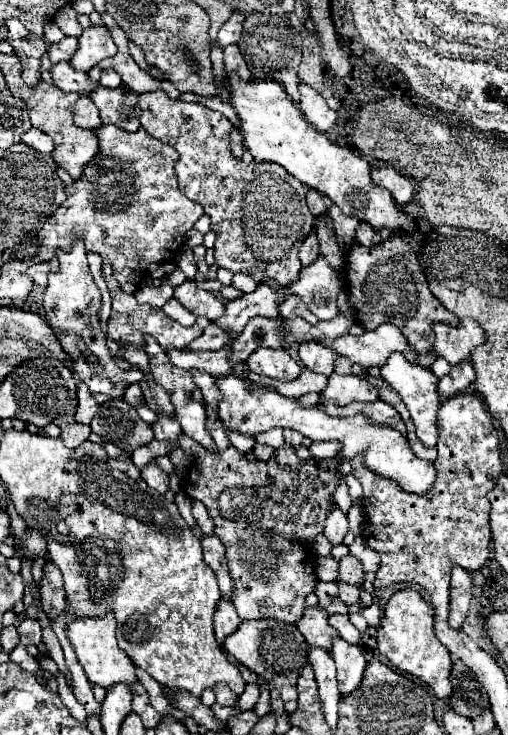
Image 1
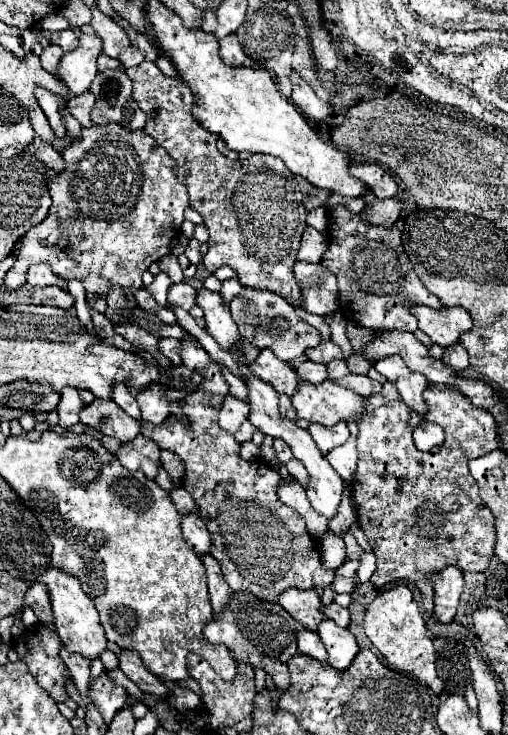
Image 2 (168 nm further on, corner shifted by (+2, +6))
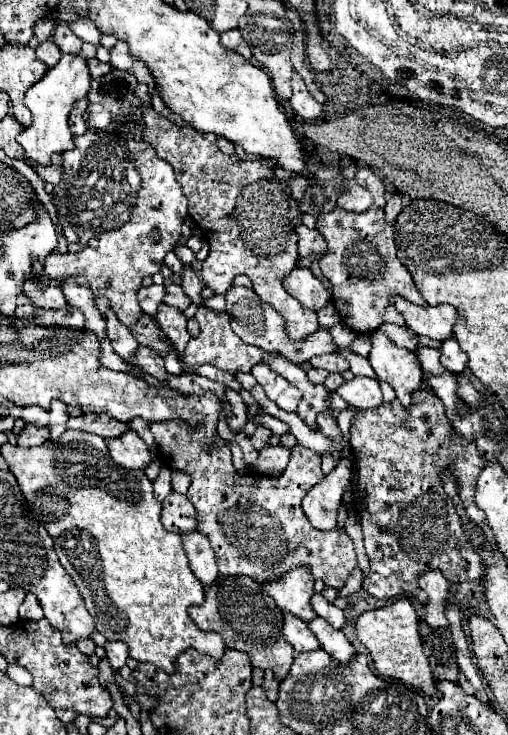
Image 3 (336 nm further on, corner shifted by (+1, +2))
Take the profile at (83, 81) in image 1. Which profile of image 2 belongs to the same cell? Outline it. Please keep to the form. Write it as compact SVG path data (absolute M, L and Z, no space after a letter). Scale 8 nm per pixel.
M49 45L47 49L43 49L43 53L41 53L41 57L39 57L43 69L49 71L51 75L57 75L57 67L59 67L61 55L63 55L63 49L59 49L57 45Z

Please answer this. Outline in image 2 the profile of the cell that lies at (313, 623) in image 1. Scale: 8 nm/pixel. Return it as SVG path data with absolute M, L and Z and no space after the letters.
M287 589L279 595L279 605L305 629L317 631L319 623L325 621L321 613L321 599L315 589L301 591L301 589Z

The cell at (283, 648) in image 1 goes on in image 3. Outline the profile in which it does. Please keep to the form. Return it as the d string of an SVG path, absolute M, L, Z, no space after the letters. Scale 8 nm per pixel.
M218 577L218 581L214 581L210 587L206 587L206 597L204 597L204 603L202 605L192 605L188 609L188 615L196 621L196 625L204 631L216 631L222 635L226 647L230 649L236 649L236 651L244 651L248 653L250 657L250 663L254 667L260 667L260 669L272 669L276 679L282 681L288 671L290 671L290 665L294 661L294 649L284 641L282 633L280 633L280 627L282 627L282 611L276 607L276 603L272 601L272 597L268 597L264 591L262 591L262 585L256 583L254 579L250 577Z

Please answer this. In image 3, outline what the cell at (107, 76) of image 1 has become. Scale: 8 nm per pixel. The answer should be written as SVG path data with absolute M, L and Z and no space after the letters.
M90 59L88 61L88 69L90 69L90 75L96 79L96 77L102 77L102 75L106 75L106 73L110 73L110 65L108 63L100 63L98 59Z

